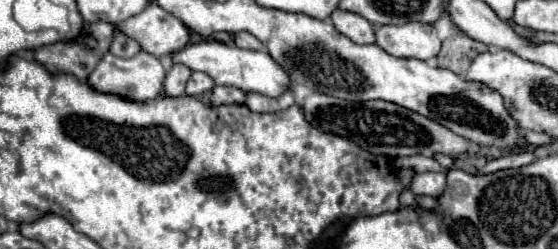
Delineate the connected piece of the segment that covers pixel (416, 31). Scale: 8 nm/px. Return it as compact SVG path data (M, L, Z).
M406 23L402 27L398 25L386 25L386 27L374 27L376 33L376 45L380 45L386 53L394 55L394 57L414 57L414 59L430 59L436 57L440 51L440 39L436 35L434 25L428 23Z

